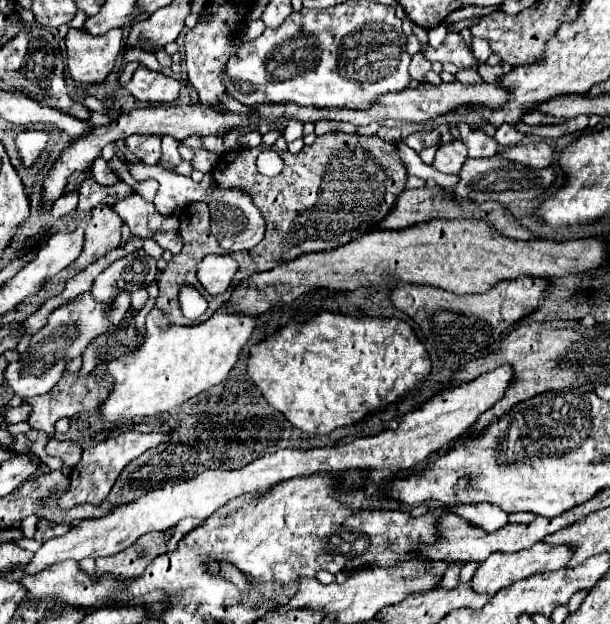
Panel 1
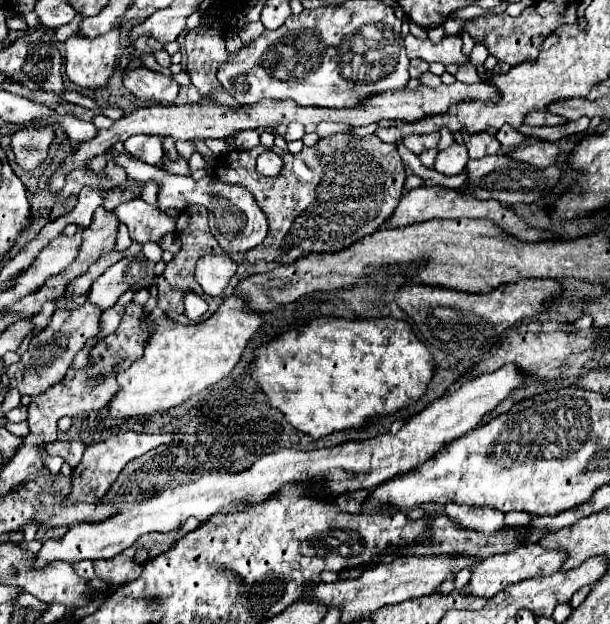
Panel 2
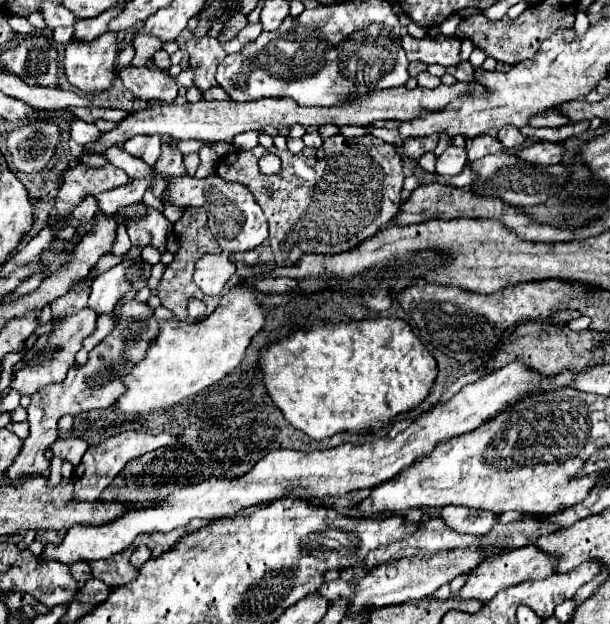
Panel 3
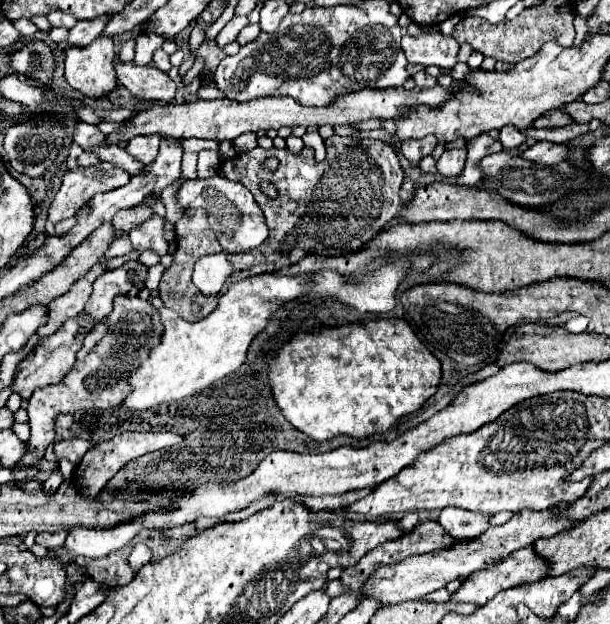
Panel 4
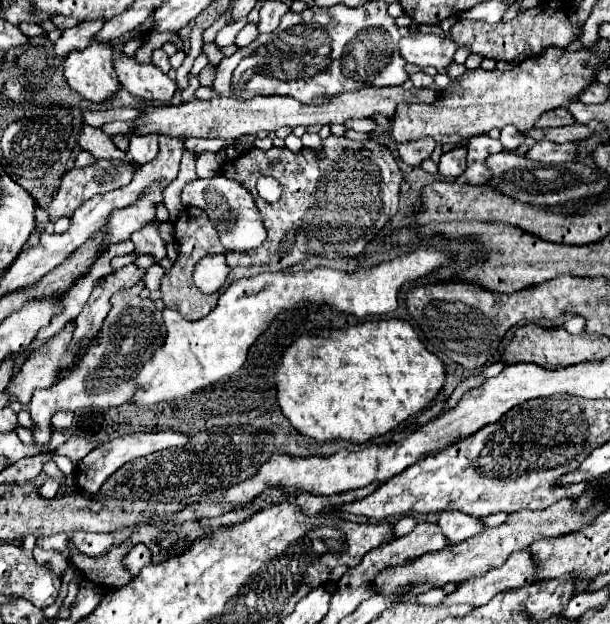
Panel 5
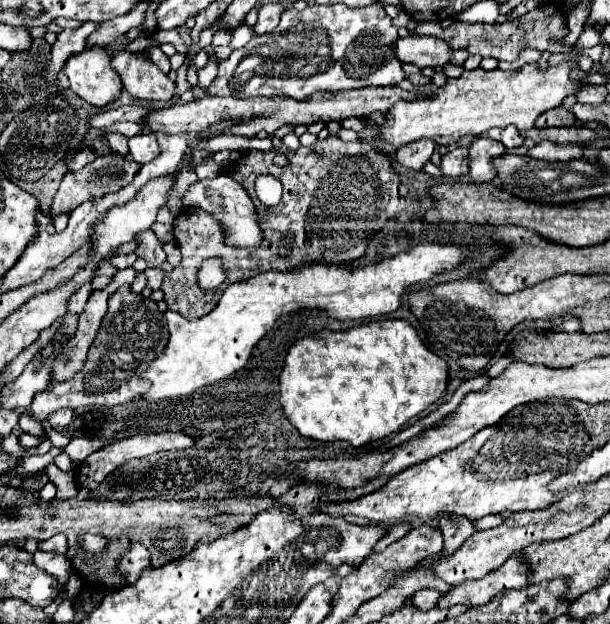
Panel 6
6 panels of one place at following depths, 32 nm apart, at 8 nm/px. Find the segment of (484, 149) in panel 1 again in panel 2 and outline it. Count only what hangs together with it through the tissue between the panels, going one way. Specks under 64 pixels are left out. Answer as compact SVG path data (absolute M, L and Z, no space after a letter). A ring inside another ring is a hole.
M462 132L462 138L468 148L470 159L484 158L484 156L500 152L500 142L486 132L480 132L476 136L468 136L468 132Z

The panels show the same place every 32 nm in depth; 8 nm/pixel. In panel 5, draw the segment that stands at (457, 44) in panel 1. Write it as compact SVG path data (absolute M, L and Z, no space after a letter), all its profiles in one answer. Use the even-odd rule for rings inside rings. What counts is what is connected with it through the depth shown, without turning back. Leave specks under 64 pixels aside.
M433 33L411 34L400 40L400 54L406 58L406 62L418 64L421 68L433 66L439 71L445 70L454 64L456 50L458 48L452 44L452 40Z

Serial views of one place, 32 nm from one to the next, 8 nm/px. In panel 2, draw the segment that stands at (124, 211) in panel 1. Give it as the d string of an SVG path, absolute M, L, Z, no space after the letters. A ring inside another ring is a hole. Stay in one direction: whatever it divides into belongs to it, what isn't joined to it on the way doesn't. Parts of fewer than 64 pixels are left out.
M132 198L128 202L122 202L114 214L128 226L130 238L136 242L158 242L160 236L166 232L176 230L176 220L164 216L160 210L154 206L146 204L140 198Z

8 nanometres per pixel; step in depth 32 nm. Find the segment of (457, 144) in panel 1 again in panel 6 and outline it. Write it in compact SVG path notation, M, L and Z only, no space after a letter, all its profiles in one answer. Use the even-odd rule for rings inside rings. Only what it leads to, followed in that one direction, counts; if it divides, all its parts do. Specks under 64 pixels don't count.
M454 148L442 156L440 164L442 176L458 178L468 172L468 148Z

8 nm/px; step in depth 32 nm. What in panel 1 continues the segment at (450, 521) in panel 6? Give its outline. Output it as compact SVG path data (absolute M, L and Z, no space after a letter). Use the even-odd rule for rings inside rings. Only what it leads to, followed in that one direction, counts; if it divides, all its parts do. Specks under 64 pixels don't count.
M468 504L468 506L452 506L452 512L464 516L468 522L484 528L486 532L494 532L508 524L508 512L498 508L496 504Z

